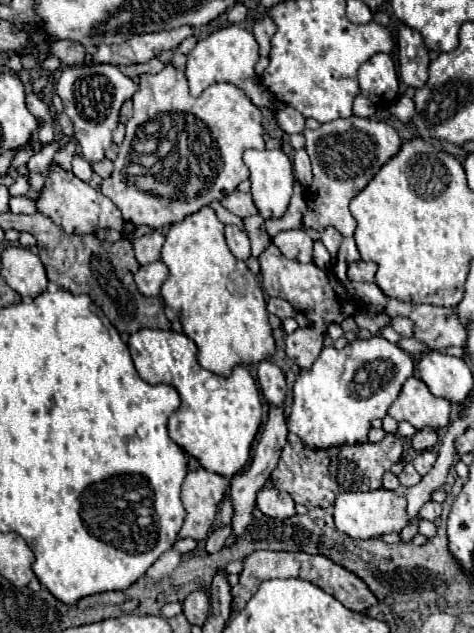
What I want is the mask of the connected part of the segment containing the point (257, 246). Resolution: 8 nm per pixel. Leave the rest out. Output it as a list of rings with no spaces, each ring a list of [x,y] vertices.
[[[251,216],[251,218],[245,218],[243,222],[245,222],[245,228],[247,228],[249,240],[251,240],[251,256],[257,258],[269,246],[271,238],[265,232],[261,216]]]

